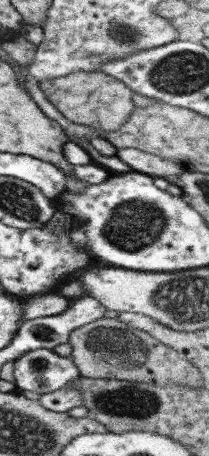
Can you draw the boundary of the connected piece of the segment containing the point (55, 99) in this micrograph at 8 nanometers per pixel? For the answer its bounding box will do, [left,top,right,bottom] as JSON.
[38,70,135,135]

